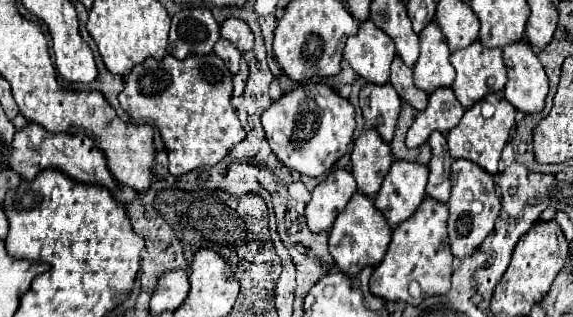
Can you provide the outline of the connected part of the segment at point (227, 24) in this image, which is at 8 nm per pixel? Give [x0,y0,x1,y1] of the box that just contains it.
[221,17,253,53]

